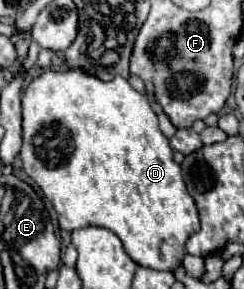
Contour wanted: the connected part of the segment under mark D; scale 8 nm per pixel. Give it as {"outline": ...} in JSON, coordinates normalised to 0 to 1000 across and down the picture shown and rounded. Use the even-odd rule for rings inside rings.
{"outline":[[[189,242],[164,270],[131,277],[90,332],[90,408],[98,408],[98,491],[90,491],[90,519],[82,519],[82,547],[98,567],[107,602],[172,651],[180,678],[221,706],[221,727],[238,734],[238,768],[246,789],[270,803],[320,796],[320,789],[352,789],[352,782],[410,782],[434,789],[451,803],[467,803],[492,830],[500,851],[516,865],[516,879],[590,927],[615,934],[664,934],[664,941],[713,941],[738,913],[746,893],[762,879],[754,851],[762,830],[779,824],[779,810],[811,803],[820,761],[811,761],[811,727],[803,706],[787,692],[787,678],[762,657],[762,637],[746,623],[746,588],[738,574],[705,554],[705,512],[689,498],[689,478],[656,457],[648,443],[648,408],[631,394],[631,381],[615,374],[615,353],[598,332],[582,332],[574,318],[557,318],[525,277],[508,277],[500,263],[475,263],[459,284],[418,284],[336,242],[262,242],[262,249],[213,249]]]}

